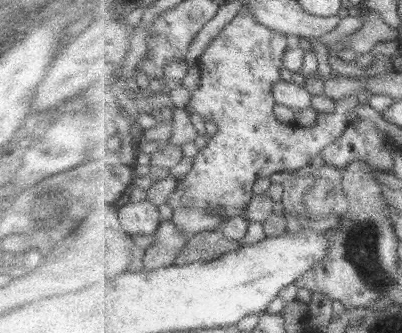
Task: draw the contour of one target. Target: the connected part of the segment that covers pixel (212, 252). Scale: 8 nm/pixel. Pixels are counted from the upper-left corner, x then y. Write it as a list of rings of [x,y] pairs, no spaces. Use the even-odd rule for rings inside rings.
[[[220,231],[193,235],[176,259],[178,266],[196,261],[211,261],[231,252],[241,251],[243,244],[224,236]]]

